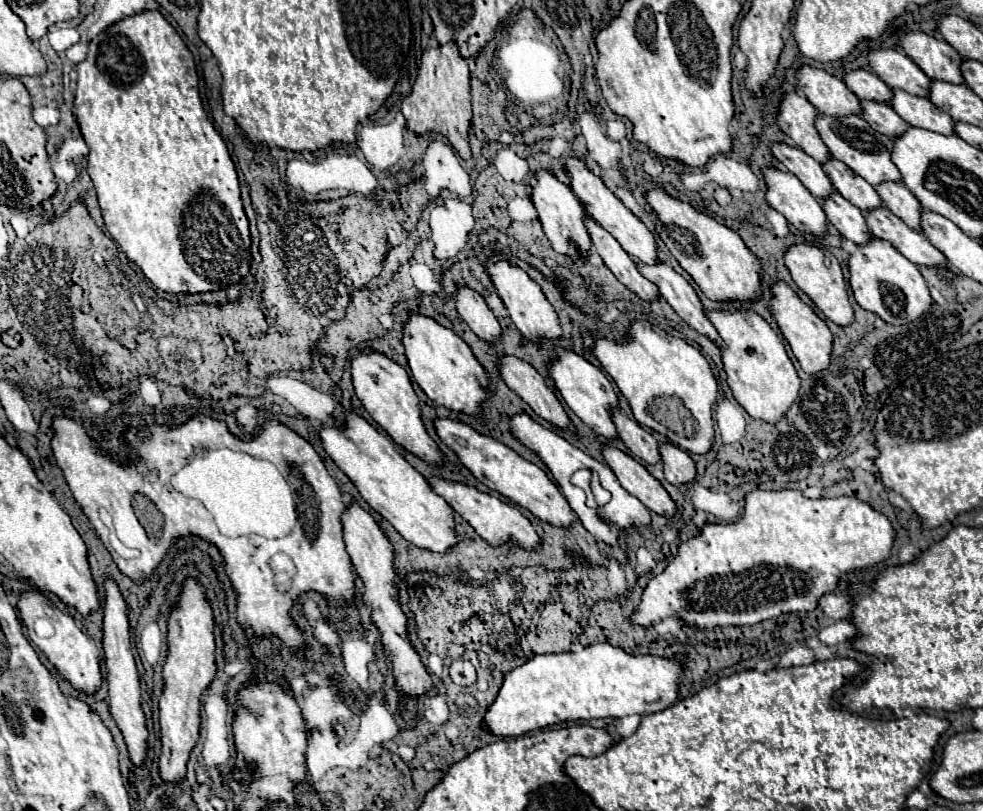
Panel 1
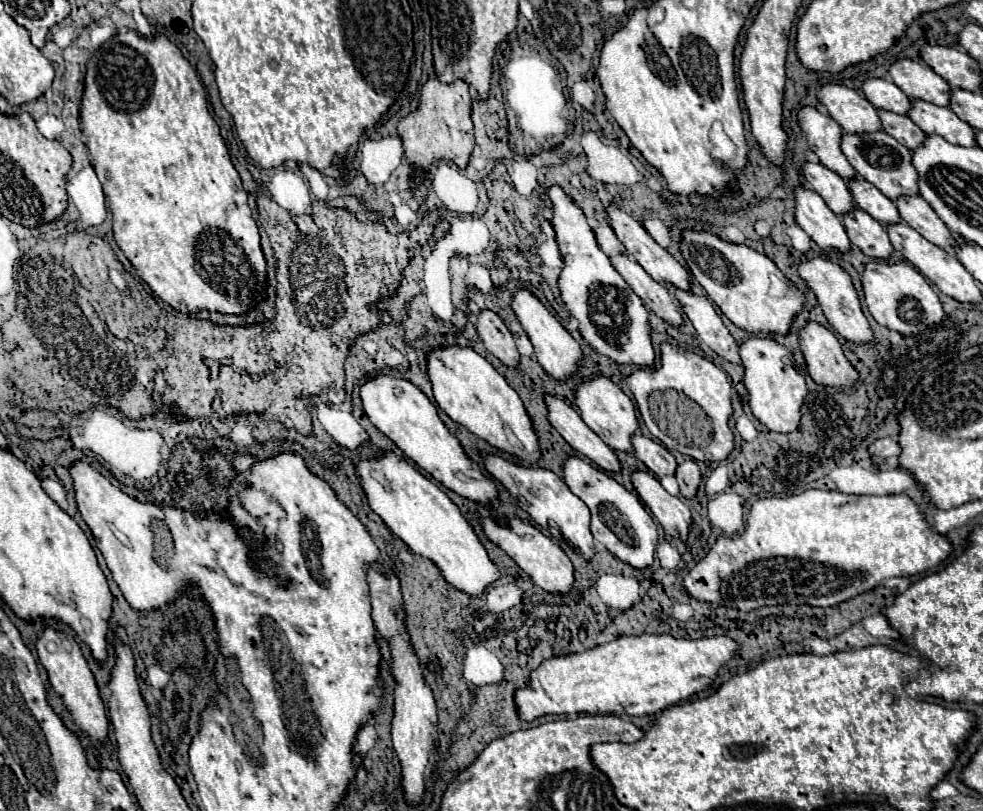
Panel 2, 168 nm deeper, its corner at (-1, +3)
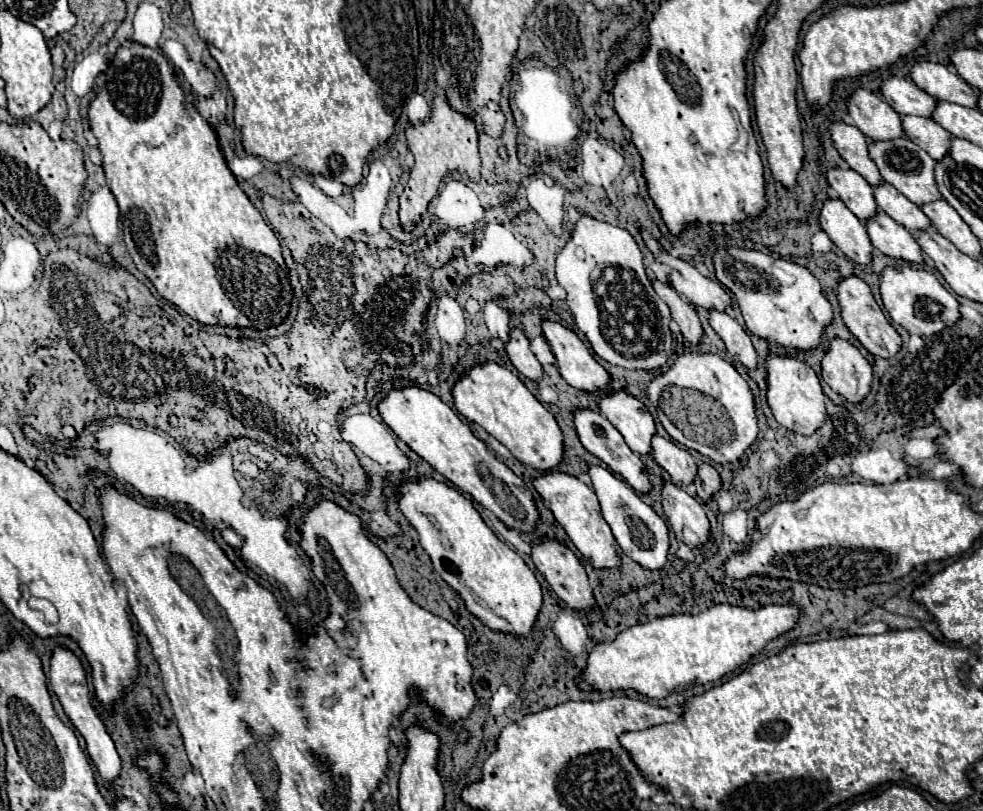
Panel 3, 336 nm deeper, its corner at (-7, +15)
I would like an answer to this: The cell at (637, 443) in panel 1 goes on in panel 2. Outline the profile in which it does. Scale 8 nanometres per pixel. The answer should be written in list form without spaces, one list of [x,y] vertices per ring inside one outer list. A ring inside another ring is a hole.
[[[636,432],[632,436],[632,450],[634,450],[634,456],[642,460],[646,468],[652,470],[658,478],[664,474],[674,474],[676,458],[668,452],[664,444],[646,438],[642,432]]]

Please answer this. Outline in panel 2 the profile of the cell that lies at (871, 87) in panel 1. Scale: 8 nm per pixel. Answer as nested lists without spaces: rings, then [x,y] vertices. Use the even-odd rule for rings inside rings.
[[[866,78],[862,82],[862,92],[876,108],[896,114],[908,114],[910,110],[908,96],[894,82],[888,82],[884,78]]]

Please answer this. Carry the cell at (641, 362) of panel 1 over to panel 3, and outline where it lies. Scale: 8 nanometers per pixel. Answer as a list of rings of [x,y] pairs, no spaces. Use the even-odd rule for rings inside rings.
[[[686,352],[676,358],[674,366],[654,378],[648,384],[648,398],[658,410],[658,418],[670,438],[688,450],[696,450],[716,464],[730,464],[742,458],[742,454],[758,438],[758,418],[754,410],[754,394],[746,380],[736,372],[736,368],[714,354],[692,354]]]

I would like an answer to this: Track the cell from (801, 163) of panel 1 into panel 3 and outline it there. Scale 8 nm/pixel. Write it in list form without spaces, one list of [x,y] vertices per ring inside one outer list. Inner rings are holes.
[[[834,168],[828,172],[830,186],[838,192],[840,200],[864,222],[870,220],[878,208],[874,200],[874,188],[854,170]]]

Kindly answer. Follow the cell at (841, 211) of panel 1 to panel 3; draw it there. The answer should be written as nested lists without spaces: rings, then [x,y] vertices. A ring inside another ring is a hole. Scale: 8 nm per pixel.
[[[884,212],[872,216],[866,222],[866,228],[874,248],[882,254],[912,264],[924,264],[922,248],[914,236],[906,228],[900,228],[900,224],[896,224],[890,216],[884,216]]]

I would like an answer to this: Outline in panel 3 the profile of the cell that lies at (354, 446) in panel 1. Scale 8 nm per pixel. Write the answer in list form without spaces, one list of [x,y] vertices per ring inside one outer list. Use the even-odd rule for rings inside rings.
[[[432,478],[400,486],[400,510],[420,534],[434,570],[460,594],[466,610],[490,630],[526,638],[542,606],[542,588],[526,562],[484,524],[476,508],[456,488]]]

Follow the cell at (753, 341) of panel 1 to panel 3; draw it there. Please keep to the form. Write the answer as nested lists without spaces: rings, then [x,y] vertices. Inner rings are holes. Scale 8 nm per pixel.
[[[768,356],[768,404],[780,426],[790,432],[812,436],[826,420],[826,396],[812,368],[790,356]]]

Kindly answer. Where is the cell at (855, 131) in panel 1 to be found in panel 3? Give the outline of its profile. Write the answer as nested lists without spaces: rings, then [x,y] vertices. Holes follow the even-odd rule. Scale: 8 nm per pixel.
[[[896,138],[896,140],[888,140],[888,142],[870,142],[868,150],[870,150],[870,156],[876,162],[884,182],[892,184],[898,192],[902,192],[914,204],[922,206],[922,204],[942,198],[942,194],[936,186],[936,180],[934,180],[934,164],[936,162],[912,140]]]

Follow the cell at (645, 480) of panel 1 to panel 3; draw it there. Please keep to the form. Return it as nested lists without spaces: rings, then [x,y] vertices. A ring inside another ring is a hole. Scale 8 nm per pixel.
[[[666,482],[662,488],[662,506],[680,542],[690,548],[702,548],[708,542],[710,522],[702,506],[690,494]]]

